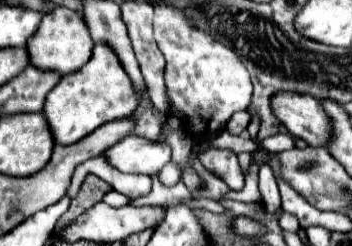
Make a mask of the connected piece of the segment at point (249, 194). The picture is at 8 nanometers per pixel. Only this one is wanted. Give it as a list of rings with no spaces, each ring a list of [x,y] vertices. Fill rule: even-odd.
[[[254,160],[250,161],[249,173],[245,177],[245,186],[241,191],[230,190],[228,193],[222,196],[228,200],[238,200],[247,203],[262,201],[262,196],[258,188],[258,173],[259,166],[257,166]]]

